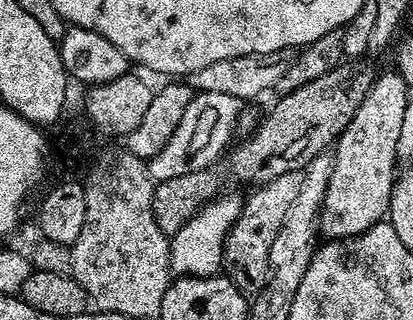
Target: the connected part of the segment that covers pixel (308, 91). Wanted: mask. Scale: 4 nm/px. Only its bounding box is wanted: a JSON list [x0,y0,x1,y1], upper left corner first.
[232,66,374,186]

